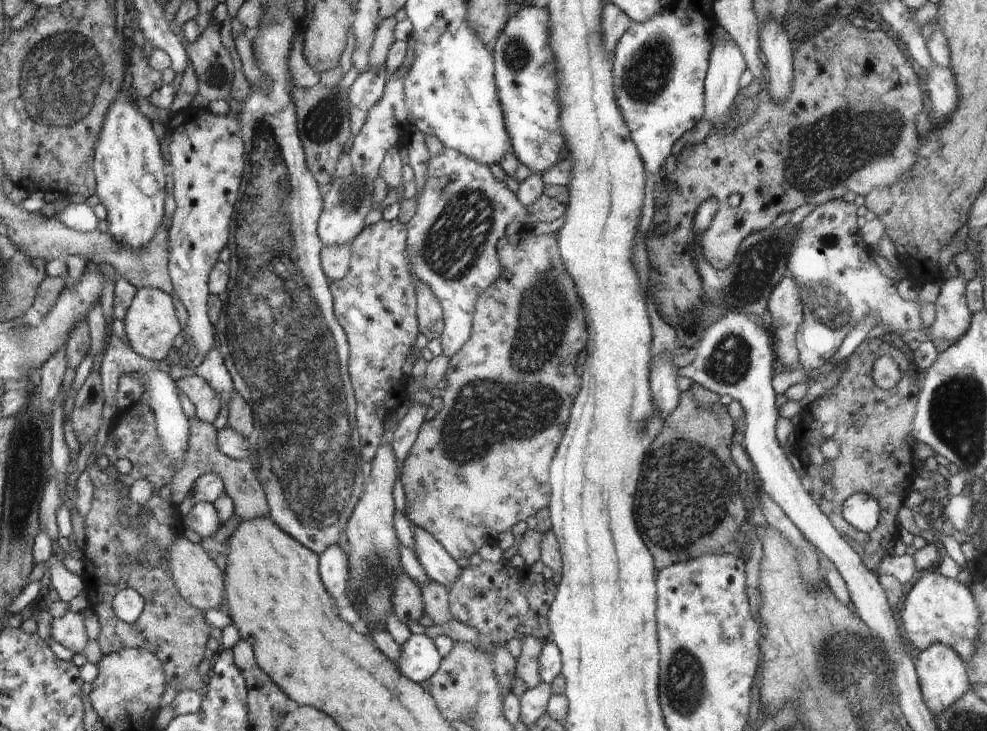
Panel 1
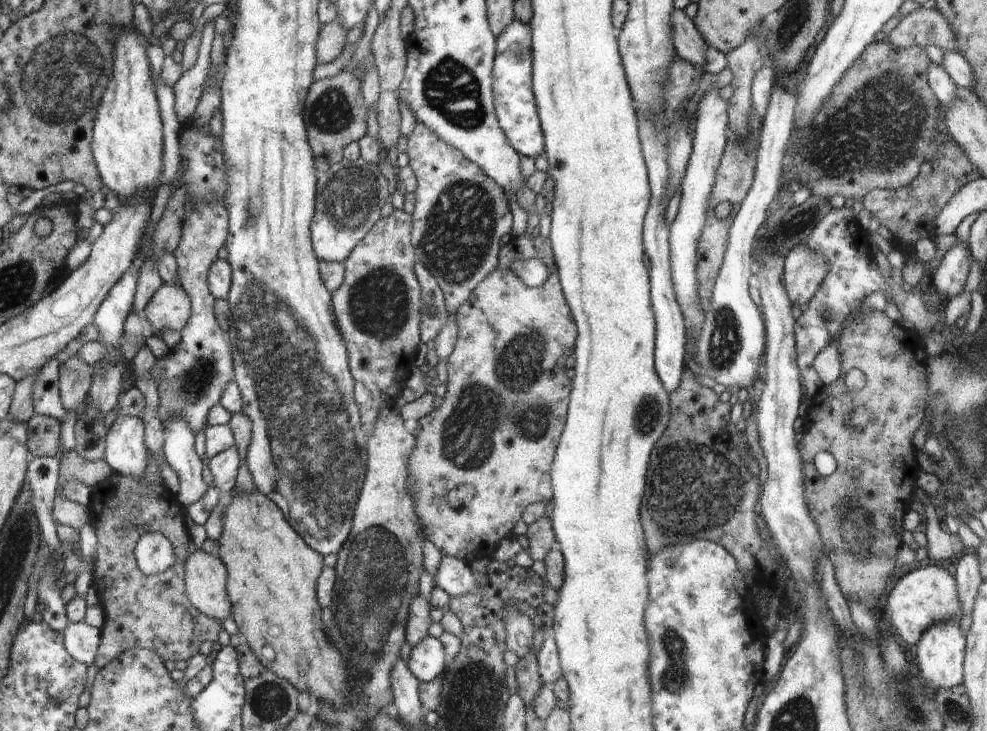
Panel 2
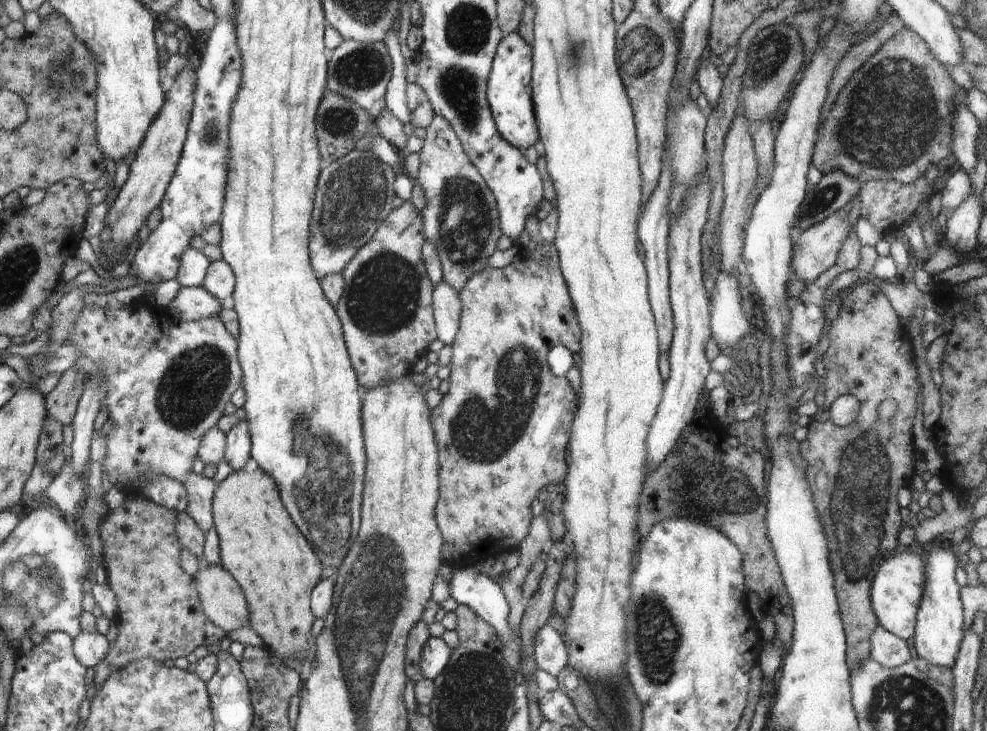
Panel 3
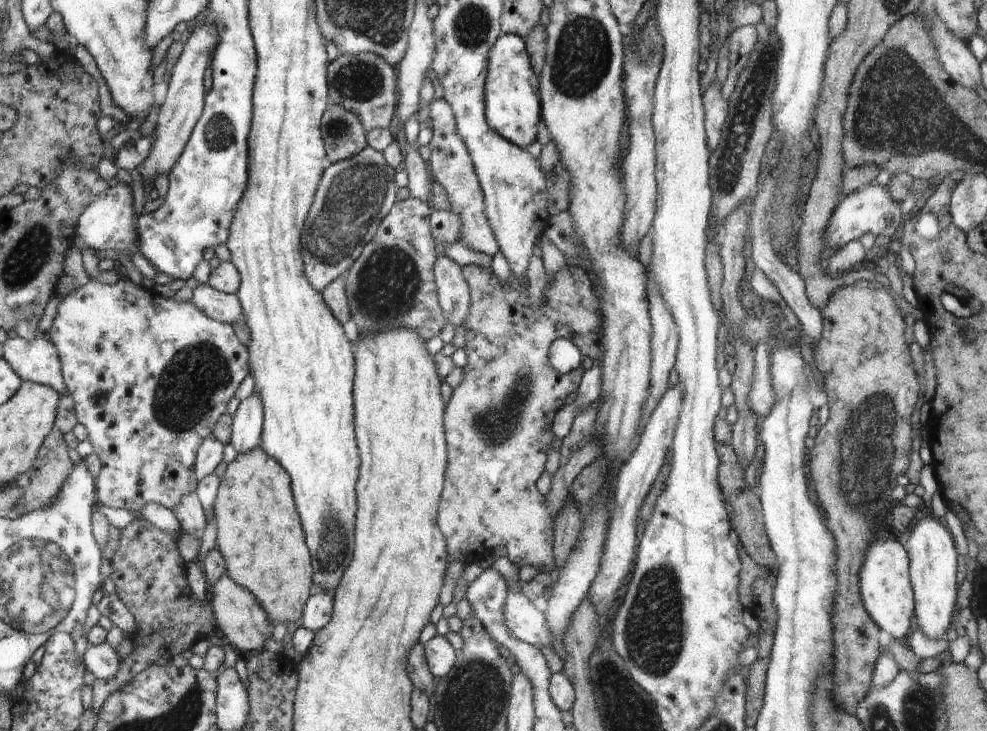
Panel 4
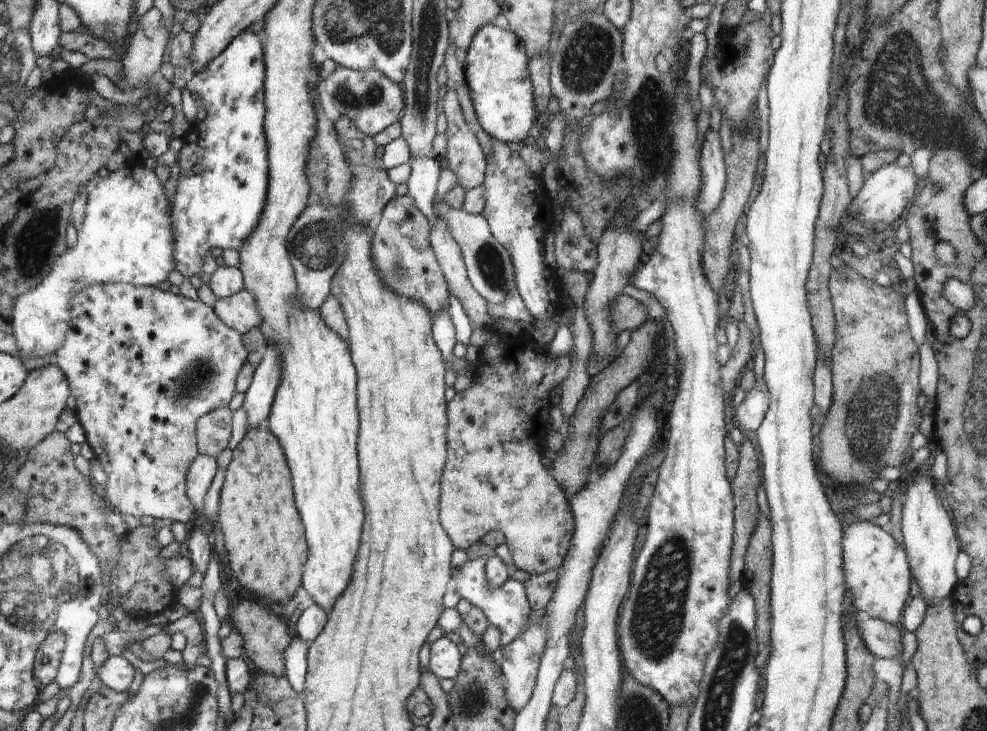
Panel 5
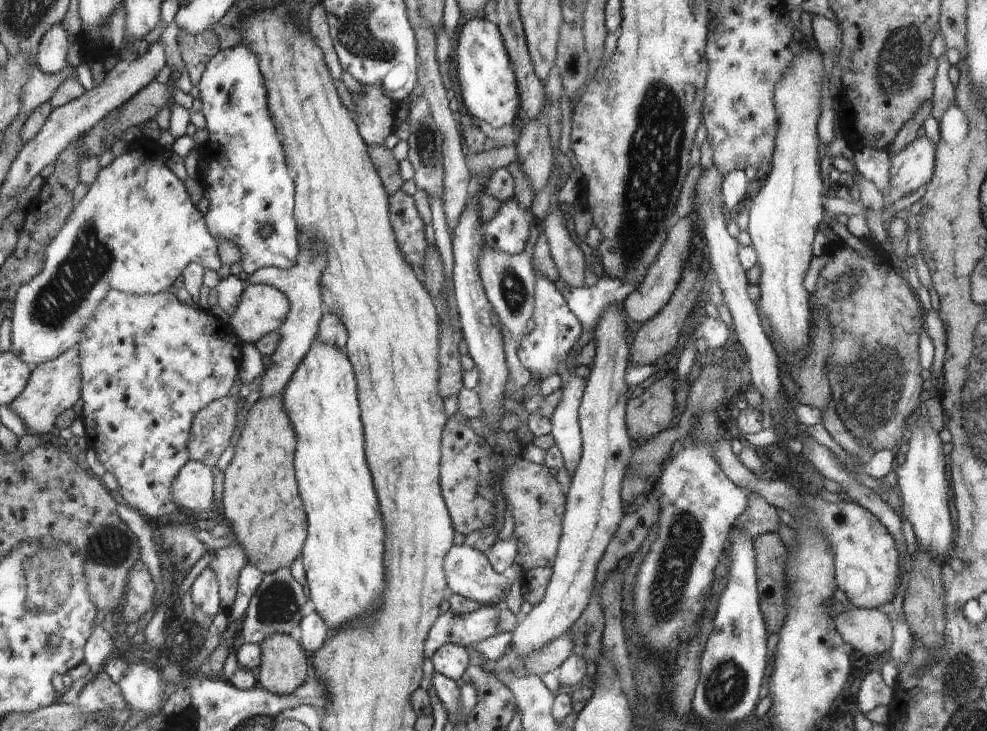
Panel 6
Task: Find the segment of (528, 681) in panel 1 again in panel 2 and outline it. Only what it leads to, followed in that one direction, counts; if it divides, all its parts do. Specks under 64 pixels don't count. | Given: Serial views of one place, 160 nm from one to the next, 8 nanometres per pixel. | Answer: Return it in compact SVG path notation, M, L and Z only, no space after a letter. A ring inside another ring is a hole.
M507 603L505 627L507 628L507 648L515 652L518 658L524 658L532 650L535 628L531 620L527 615L518 613L511 603Z

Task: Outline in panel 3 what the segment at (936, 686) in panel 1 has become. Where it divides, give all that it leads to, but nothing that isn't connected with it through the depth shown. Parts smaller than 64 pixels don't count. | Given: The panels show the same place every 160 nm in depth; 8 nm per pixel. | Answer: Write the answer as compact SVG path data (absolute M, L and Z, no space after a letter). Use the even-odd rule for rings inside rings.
M944 542L938 544L934 551L926 552L925 571L926 584L923 599L917 611L915 633L911 645L915 646L916 654L933 665L940 665L952 670L955 665L961 642L963 641L964 617L960 596L960 587L954 579L956 570L956 551Z

